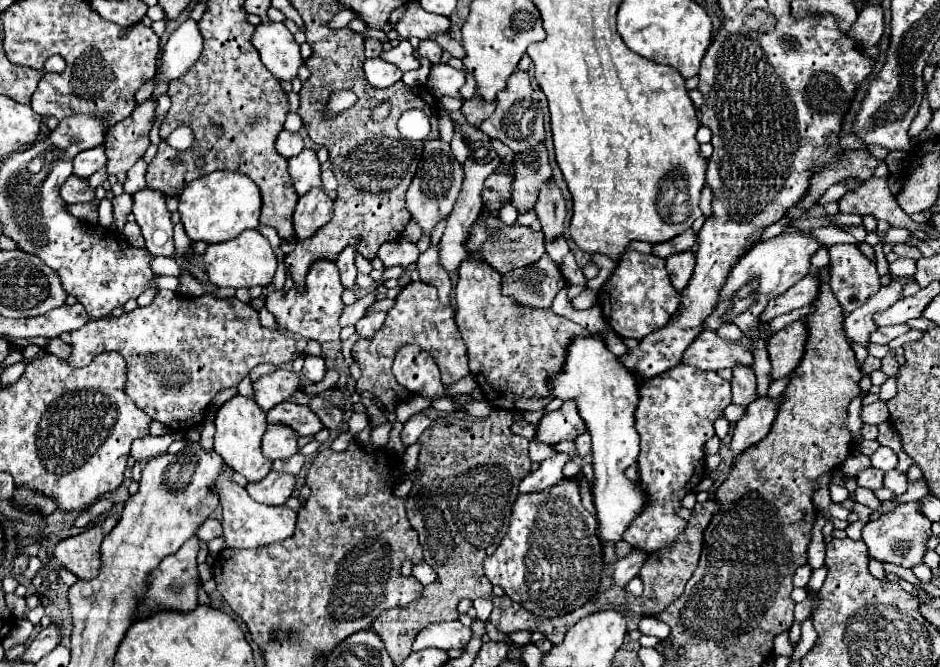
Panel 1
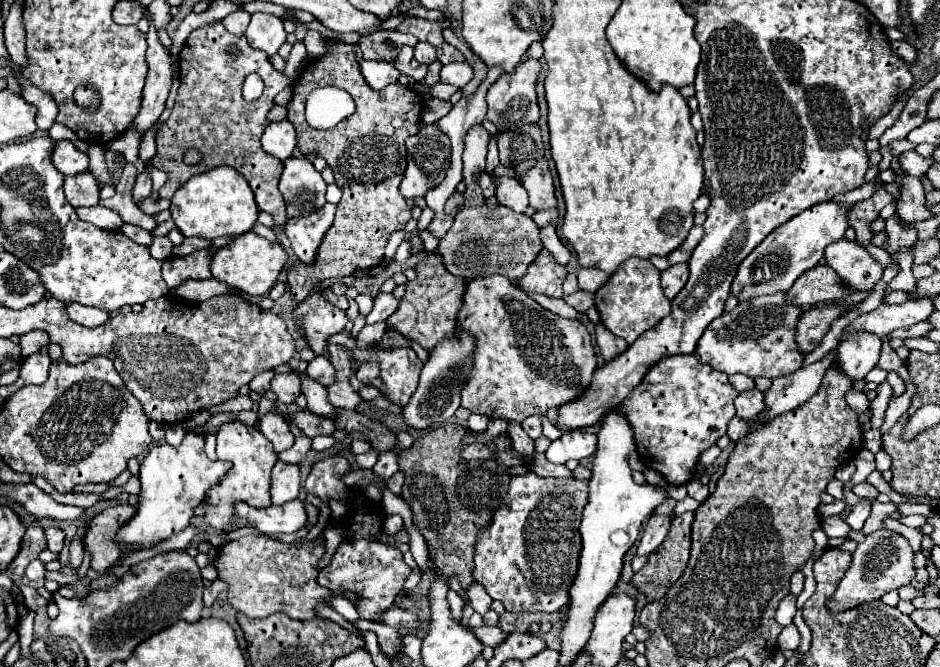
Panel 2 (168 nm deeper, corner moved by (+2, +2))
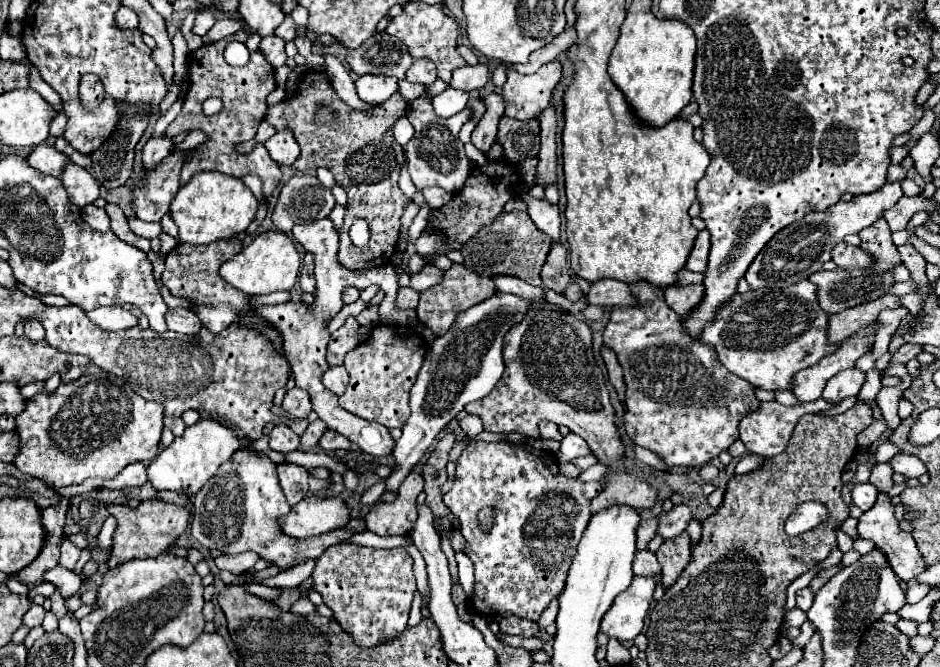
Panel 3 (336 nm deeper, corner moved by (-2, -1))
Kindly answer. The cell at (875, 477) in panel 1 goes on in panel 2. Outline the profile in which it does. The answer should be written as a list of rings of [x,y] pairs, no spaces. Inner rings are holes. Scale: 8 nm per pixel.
[[[863,481],[863,483],[859,483],[859,485],[855,485],[855,487],[853,487],[853,493],[855,493],[855,495],[859,495],[859,497],[869,497],[869,499],[875,499],[879,491],[877,491],[871,483]]]

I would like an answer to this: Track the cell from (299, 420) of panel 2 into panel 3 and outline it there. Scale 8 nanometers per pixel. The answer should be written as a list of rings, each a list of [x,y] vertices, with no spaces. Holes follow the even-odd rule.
[[[327,430],[327,432],[323,434],[323,438],[319,440],[319,446],[321,446],[321,450],[325,450],[325,452],[335,452],[335,450],[347,450],[347,452],[349,452],[351,442],[349,442],[345,436],[341,436],[341,434],[333,432],[333,430]]]

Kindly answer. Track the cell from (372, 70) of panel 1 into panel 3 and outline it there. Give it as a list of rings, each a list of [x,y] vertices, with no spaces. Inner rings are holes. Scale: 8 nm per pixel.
[[[361,76],[355,80],[355,88],[363,102],[379,104],[397,92],[397,80],[389,76]]]

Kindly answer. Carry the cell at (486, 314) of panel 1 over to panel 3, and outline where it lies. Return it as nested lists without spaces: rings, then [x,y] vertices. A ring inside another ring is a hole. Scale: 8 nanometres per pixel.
[[[531,310],[521,324],[515,324],[505,336],[505,374],[493,392],[479,402],[465,406],[467,414],[483,420],[487,432],[519,432],[529,438],[539,438],[537,424],[551,420],[567,426],[581,436],[597,462],[611,468],[603,484],[603,492],[591,500],[591,514],[603,508],[625,504],[633,510],[649,510],[657,502],[657,488],[635,478],[623,466],[625,444],[615,424],[615,408],[605,390],[605,378],[591,352],[591,328],[573,316],[563,316],[547,310]]]

